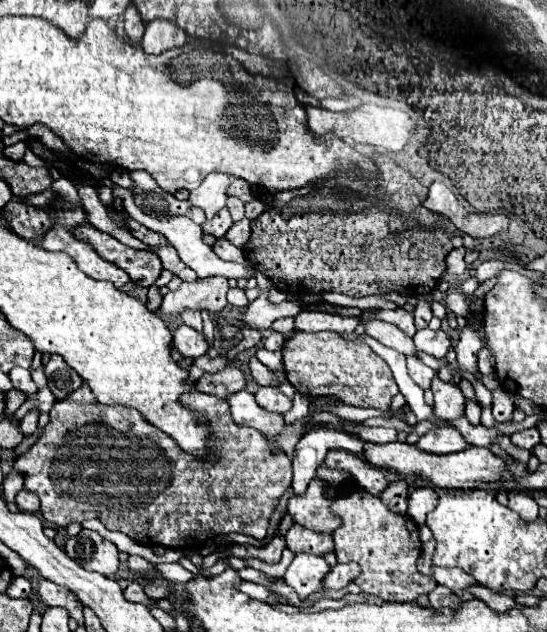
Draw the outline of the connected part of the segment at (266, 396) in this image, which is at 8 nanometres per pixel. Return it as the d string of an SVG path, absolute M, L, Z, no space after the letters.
M260 387L254 397L262 409L272 413L286 413L292 407L292 399L282 395L276 387Z

